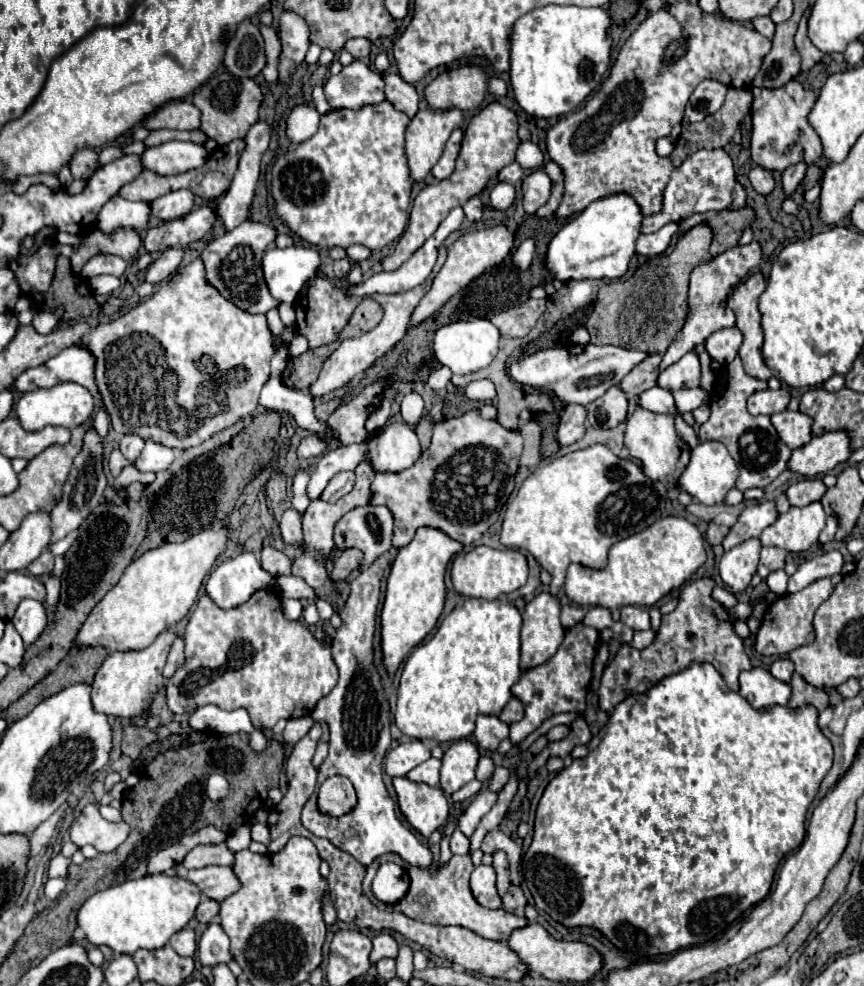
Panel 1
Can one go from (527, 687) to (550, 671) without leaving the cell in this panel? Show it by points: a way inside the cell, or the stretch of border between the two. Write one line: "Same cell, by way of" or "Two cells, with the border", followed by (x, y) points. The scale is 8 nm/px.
Same cell, by way of (524, 681)

